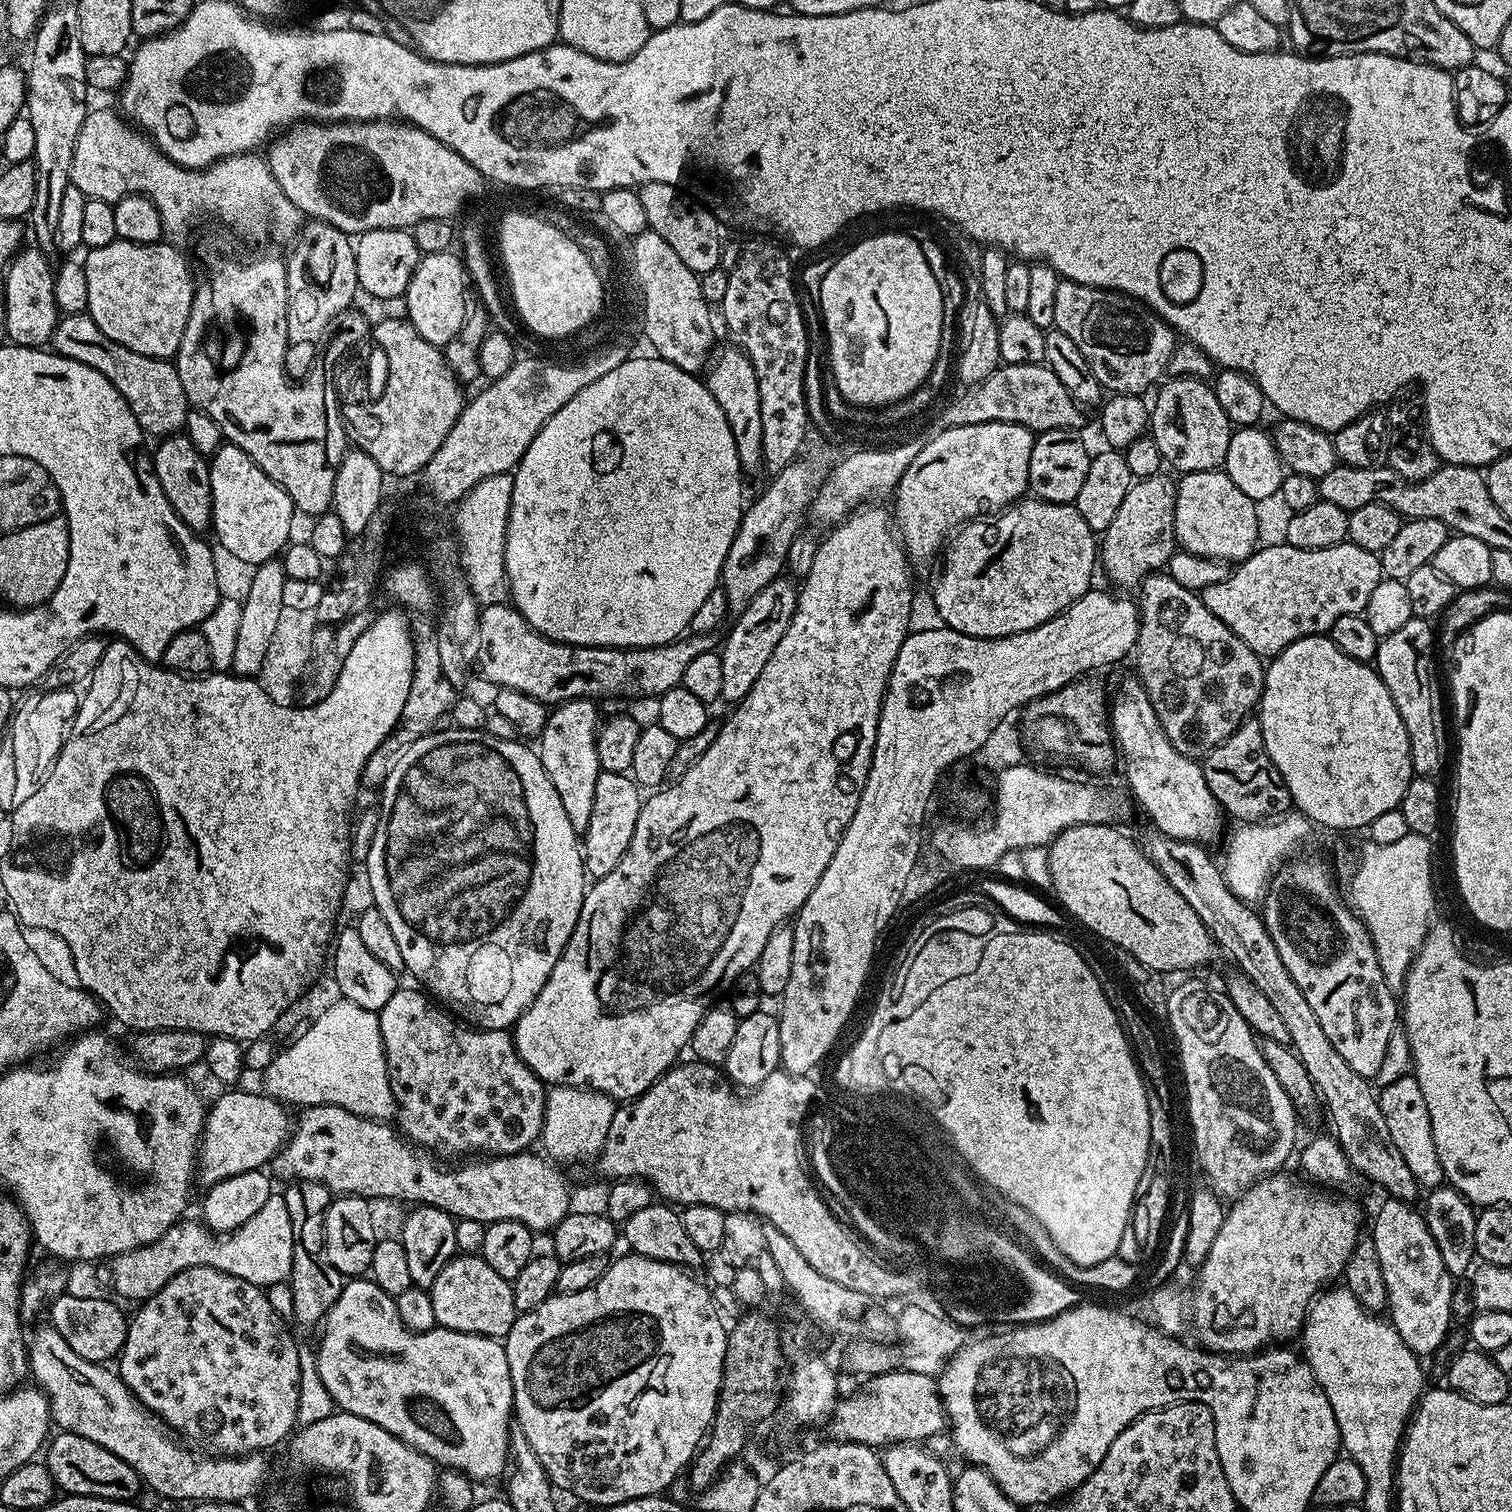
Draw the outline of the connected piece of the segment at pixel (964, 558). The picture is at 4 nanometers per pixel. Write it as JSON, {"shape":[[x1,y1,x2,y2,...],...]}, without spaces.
{"shape":[[1021,498,995,518,977,518,963,525,947,541,943,556,944,565,932,588,932,604,940,615,939,623,962,634,998,638,1034,630,1034,626,1050,622,1050,618,1061,616,1075,600,1090,591,1092,571,1098,568,1098,536,1086,526,1075,504,1051,504,1035,498]]}

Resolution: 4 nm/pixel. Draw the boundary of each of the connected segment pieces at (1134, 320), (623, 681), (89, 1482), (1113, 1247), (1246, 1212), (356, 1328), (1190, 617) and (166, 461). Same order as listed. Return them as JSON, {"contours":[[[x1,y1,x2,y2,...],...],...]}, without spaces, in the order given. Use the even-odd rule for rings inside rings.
{"contours":[[[1061,279,1055,296,1054,328,1082,350,1082,358,1090,362,1101,389,1109,388,1112,394,1144,394,1167,373,1178,343,1172,327,1136,297,1065,279]],[[485,604,480,609,480,624,476,627,474,637,474,664,475,667,476,664,480,667,480,676,486,683,496,684,497,689,522,690,522,694,530,694,530,698,545,706,565,704,567,700,601,698,600,696,632,696,635,692,659,698,671,688,683,685,686,666,690,666,691,660,698,658,698,654,713,651,718,644,716,638,712,634,688,634,657,648,591,648,563,644,535,632,517,608,508,604]],[[57,1431,47,1441,46,1463,57,1489,61,1493,74,1496,101,1496,104,1500,135,1501,142,1489,140,1475,133,1468,126,1466,118,1454,110,1454,106,1446,98,1446,98,1442,90,1442,90,1438,82,1438,82,1434]],[[1033,930,1028,936,1000,936,1000,940,992,940,992,948,984,952,984,960,980,960,980,968,976,968,972,976,964,976,964,980,948,984,946,990,940,988,940,992,932,996,930,1003,924,1003,924,1008,920,1008,916,1016,908,1016,908,1020,900,1020,900,1024,892,1024,892,1028,888,1028,885,1032,884,1064,895,1080,900,1080,908,1088,916,1088,916,1093,930,1098,932,1112,937,1112,951,1124,956,1144,961,1144,964,1152,974,1157,990,1178,998,1182,998,1186,1004,1187,1004,1192,1009,1192,1016,1200,1027,1202,1028,1207,1042,1214,1045,1223,1050,1225,1054,1244,1071,1262,1080,1267,1090,1267,1119,1253,1122,1234,1136,1203,1135,1188,1143,1176,1153,1147,1150,1110,1147,1108,1148,1088,1140,1077,1141,1065,1120,1024,1120,1018,1115,1009,1105,1003,1103,990,1097,987,1094,974,1088,971,1079,955,1072,956,1071,950,1064,948,1063,942,1051,934,1048,930]],[[1281,1170,1273,1172,1270,1176,1263,1176,1261,1180,1251,1184,1245,1192,1240,1193,1227,1205,1222,1222,1222,1230,1218,1230,1218,1236,1214,1238,1214,1244,1210,1246,1210,1254,1206,1254,1204,1261,1200,1263,1196,1276,1196,1289,1190,1296,1190,1324,1196,1327,1196,1336,1201,1345,1210,1352,1222,1352,1225,1354,1251,1354,1269,1347,1270,1342,1288,1342,1292,1335,1299,1333,1303,1329,1305,1320,1308,1319,1308,1310,1313,1300,1320,1295,1325,1286,1339,1281,1344,1275,1344,1267,1354,1250,1354,1246,1359,1242,1362,1235,1360,1229,1360,1208,1352,1200,1347,1200,1344,1196,1331,1196,1331,1191,1316,1190,1311,1192,1307,1188,1309,1185,1303,1179,1295,1180,1292,1176,1287,1176,1287,1171],[1244,1300,1254,1300,1254,1310,1258,1310,1258,1326,1252,1328,1250,1314,1244,1310]],[[352,1278,347,1281,338,1294,338,1300,334,1306,324,1315,322,1329,324,1333,320,1336,320,1345,315,1345,316,1365,318,1366,318,1378,322,1378,322,1386,332,1395,332,1403,339,1411,358,1414,358,1418,366,1418,382,1430,394,1434,406,1446,418,1450,429,1460,434,1461,437,1466,443,1466,445,1469,456,1469,463,1473,468,1480,479,1482,478,1480,496,1480,505,1475,506,1469,510,1464,510,1453,508,1451,508,1441,510,1439,509,1424,514,1418,514,1405,512,1403,512,1379,510,1378,510,1366,506,1362,506,1350,499,1339,490,1336,479,1336,478,1334,466,1334,458,1330,441,1328,439,1326,426,1330,425,1332,411,1332,409,1328,404,1327,404,1323,398,1318,398,1306,395,1299,386,1294,377,1286,371,1278]],[[1153,574,1145,576,1139,585,1138,607,1140,610,1140,633,1136,639,1134,657,1136,656,1135,679,1140,681,1154,706,1158,722,1170,738,1170,746,1190,760,1199,761,1207,756,1214,746,1218,746,1243,720,1249,719,1248,712,1257,707,1260,695,1264,692,1265,665,1226,622,1214,618,1210,610,1200,600,1199,595,1182,586,1178,586,1175,576,1171,574]],[[187,434,163,437,151,453,152,468,156,471,158,482,170,502,170,506,182,518,186,527,197,534,209,531,212,523,212,495,210,494,209,461,190,442]]]}

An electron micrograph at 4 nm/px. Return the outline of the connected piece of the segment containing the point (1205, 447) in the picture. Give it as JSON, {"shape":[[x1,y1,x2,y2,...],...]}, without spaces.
{"shape":[[1178,376,1165,379,1159,388,1156,401,1150,404,1150,435,1165,465,1169,469,1177,468,1180,474,1217,471,1223,465,1226,450,1230,450,1234,425,1222,411,1212,384,1189,376]]}

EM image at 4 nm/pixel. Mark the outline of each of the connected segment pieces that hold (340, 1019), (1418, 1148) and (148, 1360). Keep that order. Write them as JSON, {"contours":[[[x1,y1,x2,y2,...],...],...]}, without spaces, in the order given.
{"contours":[[[336,998,329,1008,322,1009,316,1021,289,1048,281,1047,262,1072,262,1078,264,1095,288,1106,342,1106,350,1114,385,1122,398,1111,386,1070,380,1017,343,998]],[[1415,1075,1396,1076,1378,1092,1382,1118,1386,1118,1386,1127,1390,1130,1390,1142,1398,1146,1410,1174,1414,1174,1421,1189,1431,1190,1445,1183,1442,1162,1438,1162,1438,1150,1434,1148,1434,1134,1430,1130,1430,1110,1426,1110,1426,1098,1422,1086,1418,1086]],[[194,1266,190,1270,182,1270,182,1274,174,1274,174,1278,170,1278,170,1282,166,1282,166,1286,162,1286,162,1290,158,1290,158,1294,154,1294,137,1307,140,1309,137,1310,136,1317,133,1315,129,1319,124,1349,120,1351,118,1357,120,1380,130,1391,135,1392,137,1400,145,1408,149,1408,154,1415,160,1417,177,1437,183,1438,185,1441,193,1440,193,1442,188,1442,205,1453,218,1456,256,1454,264,1450,260,1448,274,1447,279,1440,287,1441,290,1433,297,1427,301,1345,296,1344,295,1338,288,1333,283,1318,276,1313,275,1306,268,1301,268,1296,264,1292,267,1291,261,1285,251,1284,222,1270,214,1270,210,1266]]]}

